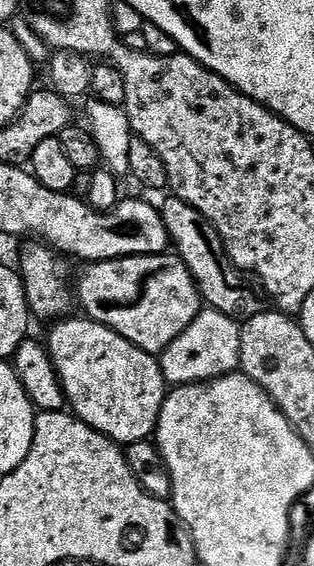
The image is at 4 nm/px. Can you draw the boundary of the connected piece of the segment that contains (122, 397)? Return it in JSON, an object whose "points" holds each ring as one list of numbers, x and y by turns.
{"points":[[88,317,73,318,58,322,54,326,57,328,50,333,49,339,47,338,49,355,53,358,57,376,61,379,61,388,65,391,72,414,118,445,146,442,156,432,167,394,167,384,160,362,119,333,104,327,102,323,95,323]]}

